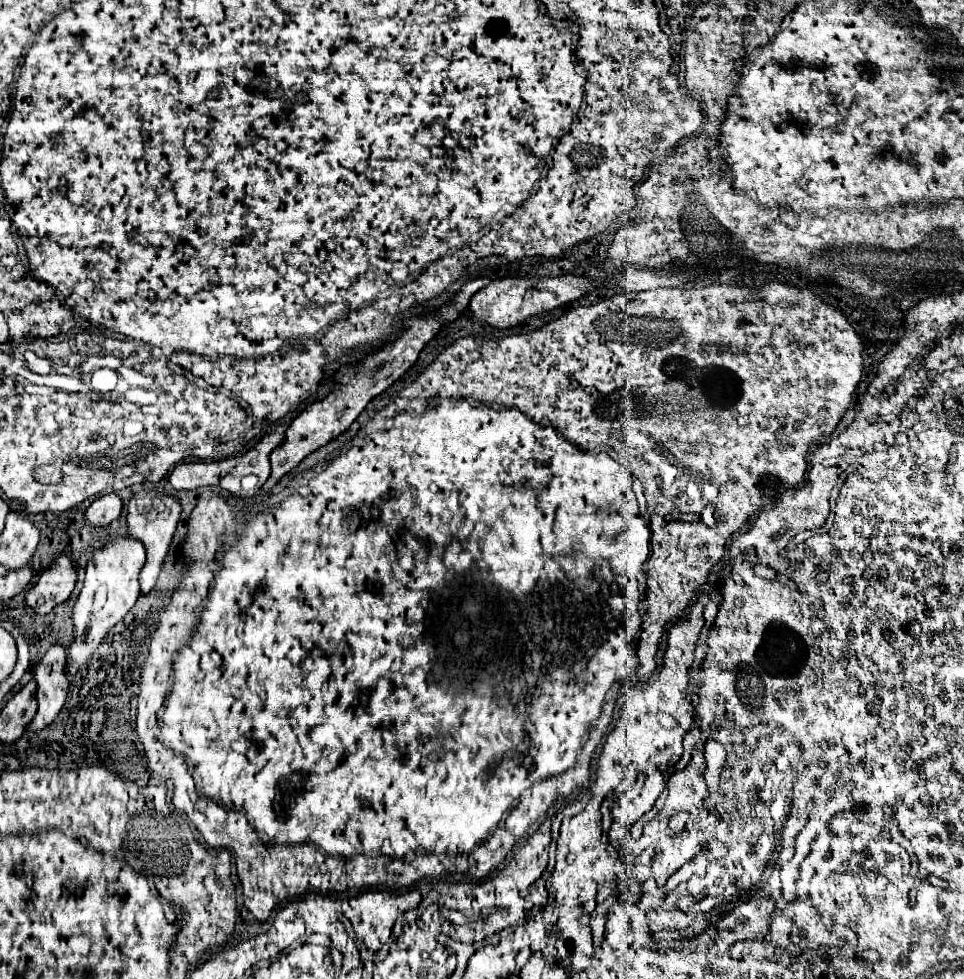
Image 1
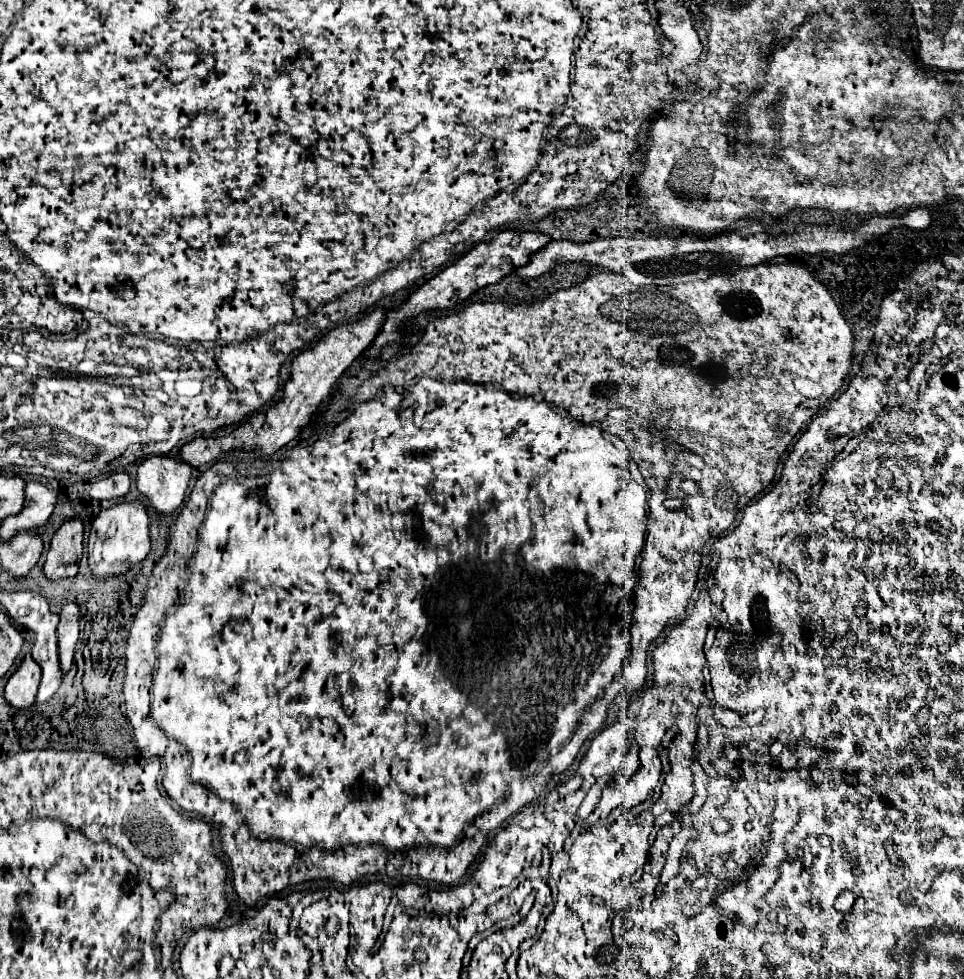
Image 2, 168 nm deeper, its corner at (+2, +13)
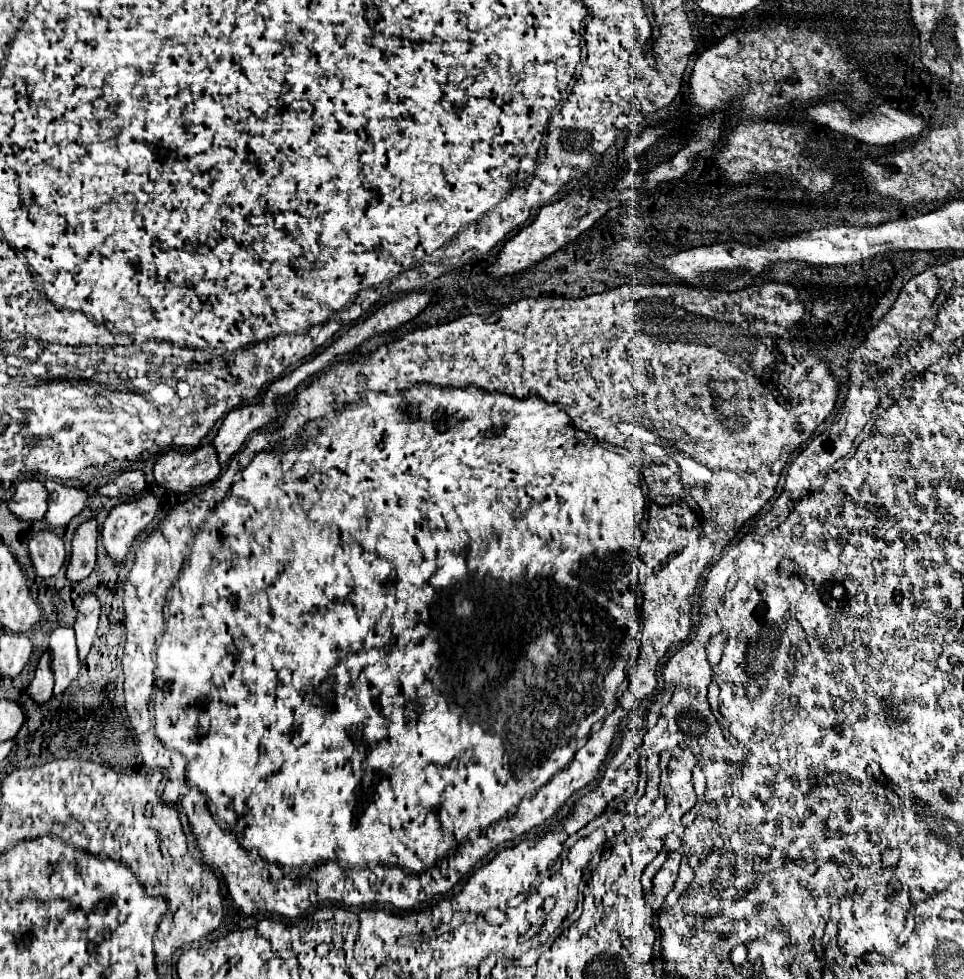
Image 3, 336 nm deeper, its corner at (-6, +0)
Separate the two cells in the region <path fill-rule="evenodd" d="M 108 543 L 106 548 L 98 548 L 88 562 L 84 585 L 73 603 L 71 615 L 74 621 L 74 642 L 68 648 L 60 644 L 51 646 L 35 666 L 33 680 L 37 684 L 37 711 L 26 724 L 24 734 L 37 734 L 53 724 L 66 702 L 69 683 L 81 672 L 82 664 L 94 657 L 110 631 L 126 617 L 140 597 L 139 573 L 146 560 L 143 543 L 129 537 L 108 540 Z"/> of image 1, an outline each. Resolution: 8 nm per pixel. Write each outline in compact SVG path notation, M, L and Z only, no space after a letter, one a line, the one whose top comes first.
M129 537L108 540L108 543L106 548L98 548L88 562L84 585L73 603L74 642L66 648L65 667L65 675L70 682L81 672L82 664L94 657L110 631L126 617L140 597L139 573L146 560L143 543Z
M51 646L35 666L33 680L37 684L35 701L37 711L26 724L24 734L37 734L56 720L69 693L69 683L65 675L66 647Z

